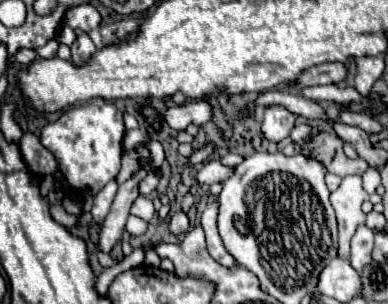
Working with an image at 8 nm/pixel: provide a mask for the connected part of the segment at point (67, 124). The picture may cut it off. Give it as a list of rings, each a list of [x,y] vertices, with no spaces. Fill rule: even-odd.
[[[97,100],[71,108],[63,112],[59,120],[49,122],[41,132],[41,144],[55,154],[67,186],[77,198],[83,194],[95,196],[107,182],[115,180],[119,172],[123,132],[123,114],[115,108],[115,104]]]

